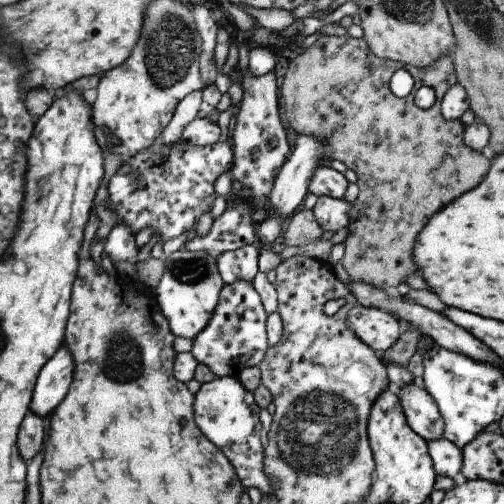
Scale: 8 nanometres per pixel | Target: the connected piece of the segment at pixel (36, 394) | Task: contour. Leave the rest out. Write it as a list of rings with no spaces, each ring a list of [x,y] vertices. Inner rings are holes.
[[[60,347],[54,356],[44,364],[39,372],[36,384],[34,385],[32,402],[30,403],[30,412],[42,418],[50,417],[51,412],[64,400],[68,386],[72,382],[74,372],[74,361],[67,348]]]

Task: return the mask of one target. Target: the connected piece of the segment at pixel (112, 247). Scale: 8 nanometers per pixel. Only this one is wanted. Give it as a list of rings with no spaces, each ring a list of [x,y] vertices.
[[[124,221],[116,223],[104,240],[103,252],[114,264],[118,260],[133,261],[140,251],[136,247],[135,236],[135,232]]]

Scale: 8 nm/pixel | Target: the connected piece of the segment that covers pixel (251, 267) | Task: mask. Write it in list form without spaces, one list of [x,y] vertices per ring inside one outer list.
[[[257,243],[246,245],[235,251],[224,251],[216,259],[216,264],[225,284],[235,280],[253,281],[258,274],[258,255],[260,247]]]

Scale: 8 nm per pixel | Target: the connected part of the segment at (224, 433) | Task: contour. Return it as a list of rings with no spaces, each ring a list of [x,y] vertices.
[[[235,376],[214,377],[214,380],[202,383],[193,404],[194,420],[198,428],[210,442],[222,449],[244,488],[254,486],[265,495],[271,493],[271,484],[263,469],[260,410],[253,392]]]

